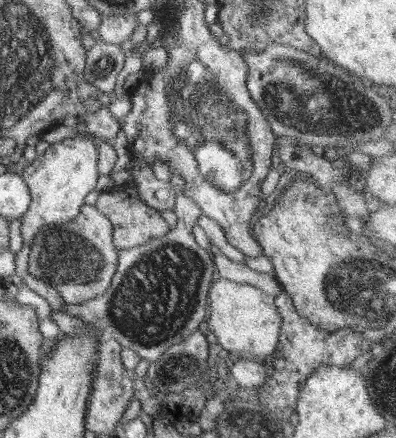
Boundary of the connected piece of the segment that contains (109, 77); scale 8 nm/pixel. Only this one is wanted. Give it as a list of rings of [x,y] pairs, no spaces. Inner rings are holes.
[[[98,40],[89,51],[86,51],[83,79],[89,85],[95,85],[99,92],[110,94],[115,90],[117,77],[125,61],[125,55],[118,44]]]

